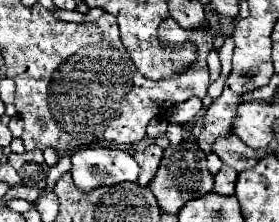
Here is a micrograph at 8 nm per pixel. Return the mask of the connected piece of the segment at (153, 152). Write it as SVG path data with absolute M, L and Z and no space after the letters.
M149 144L143 152L135 152L133 158L139 162L141 166L141 174L139 174L139 182L141 186L147 186L151 182L151 178L155 176L157 168L159 168L159 162L161 162L161 154L163 150L157 146L157 144Z

